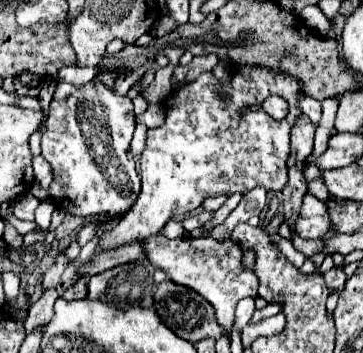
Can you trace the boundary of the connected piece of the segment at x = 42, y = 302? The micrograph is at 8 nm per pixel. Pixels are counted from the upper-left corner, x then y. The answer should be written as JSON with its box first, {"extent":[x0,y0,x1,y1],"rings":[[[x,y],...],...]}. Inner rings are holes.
{"extent":[23,288,59,334],"rings":[[[47,288],[47,290],[43,290],[41,298],[31,304],[29,316],[27,316],[25,324],[23,324],[27,334],[29,334],[29,330],[35,330],[37,326],[47,326],[49,318],[53,318],[53,304],[55,304],[57,298],[59,298],[57,290],[55,288]]]}

